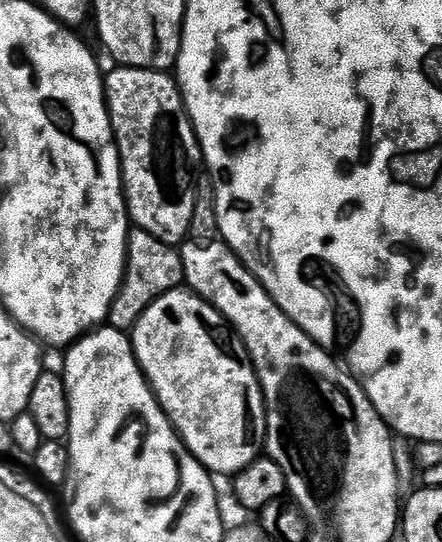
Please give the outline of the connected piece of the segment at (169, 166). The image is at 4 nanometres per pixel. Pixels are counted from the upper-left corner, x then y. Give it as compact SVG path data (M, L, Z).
M133 66L112 69L104 78L104 97L120 153L128 217L167 246L179 247L189 237L198 193L196 166L188 155L196 133L184 111L184 96L171 73Z

